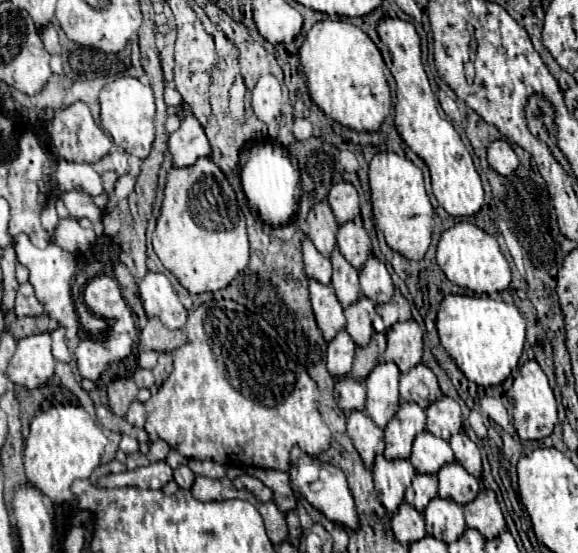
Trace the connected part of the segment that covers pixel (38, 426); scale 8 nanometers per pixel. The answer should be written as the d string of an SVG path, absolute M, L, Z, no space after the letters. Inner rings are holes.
M52 406L46 412L38 412L30 422L30 434L24 448L24 470L32 486L36 486L52 502L72 502L72 482L88 478L100 464L100 456L108 438L102 428L88 416L82 406Z

